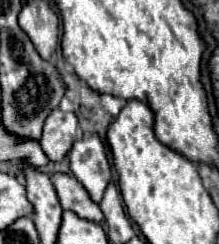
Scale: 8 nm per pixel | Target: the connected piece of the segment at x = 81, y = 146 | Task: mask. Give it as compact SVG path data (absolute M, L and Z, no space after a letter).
M90 134L76 140L68 152L68 158L72 174L82 182L92 200L100 202L104 188L110 182L110 162L100 136Z

